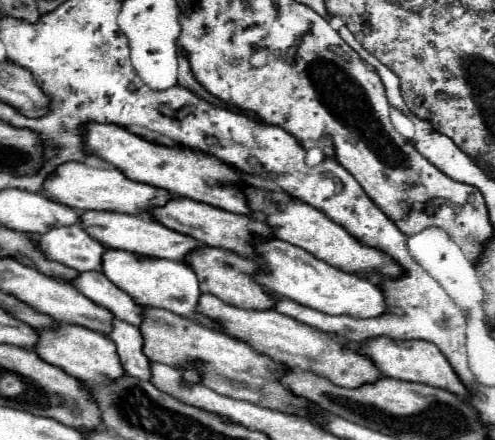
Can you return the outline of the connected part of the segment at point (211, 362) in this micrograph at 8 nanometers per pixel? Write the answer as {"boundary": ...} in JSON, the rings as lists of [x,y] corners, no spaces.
{"boundary":[[[147,307],[141,323],[141,333],[145,337],[143,351],[147,353],[147,357],[151,357],[151,361],[165,363],[171,367],[181,367],[187,361],[195,359],[201,363],[203,385],[217,391],[219,395],[249,401],[265,409],[281,411],[287,415],[299,415],[305,419],[315,419],[317,415],[325,415],[325,411],[319,405],[315,405],[305,397],[295,395],[287,385],[283,385],[281,379],[291,371],[285,363],[273,361],[263,353],[257,353],[249,343],[201,327],[195,321],[187,321],[171,311],[155,309],[155,307]]]}

